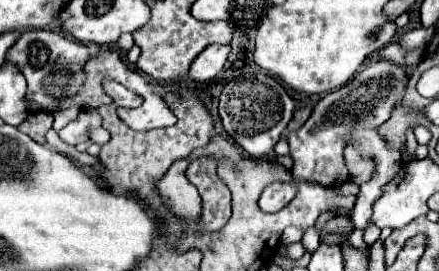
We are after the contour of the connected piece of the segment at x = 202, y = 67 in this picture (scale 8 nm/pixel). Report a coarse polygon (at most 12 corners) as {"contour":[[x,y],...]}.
{"contour":[[206,46],[192,62],[190,78],[212,80],[224,68],[230,46]]}

